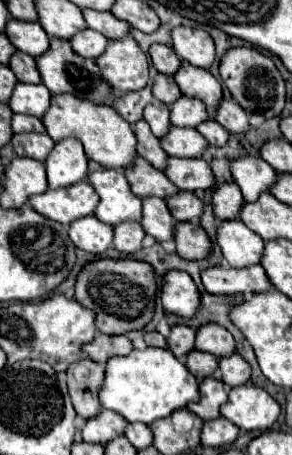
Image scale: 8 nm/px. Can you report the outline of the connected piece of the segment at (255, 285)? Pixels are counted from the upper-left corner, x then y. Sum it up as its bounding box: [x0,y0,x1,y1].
[201,266,273,294]

